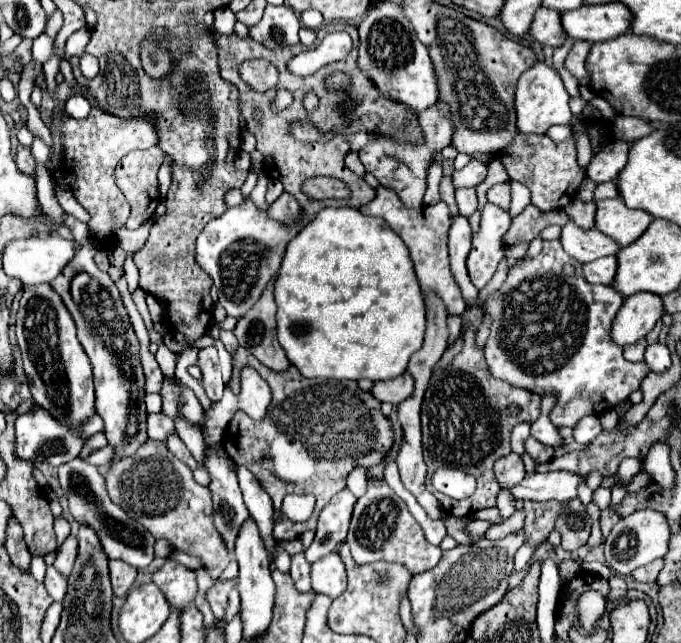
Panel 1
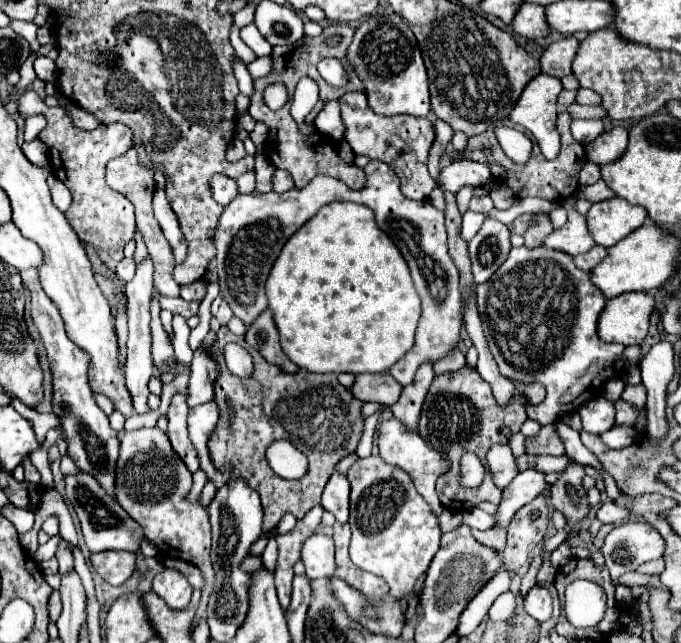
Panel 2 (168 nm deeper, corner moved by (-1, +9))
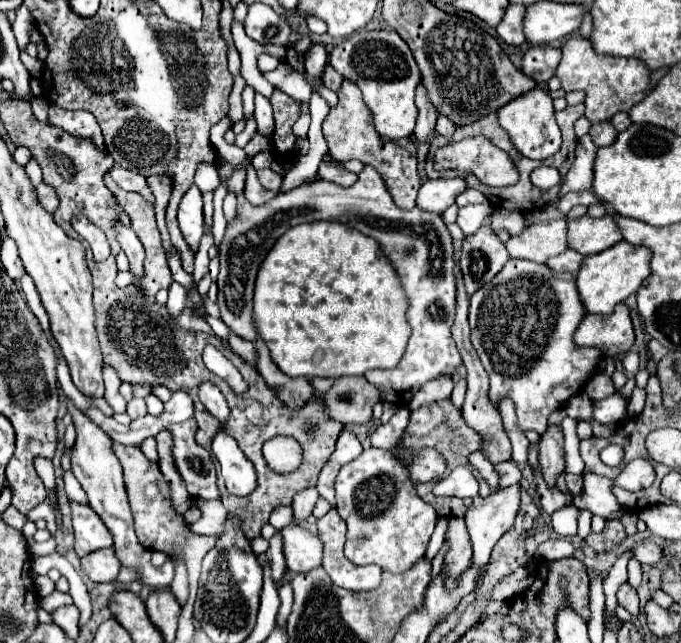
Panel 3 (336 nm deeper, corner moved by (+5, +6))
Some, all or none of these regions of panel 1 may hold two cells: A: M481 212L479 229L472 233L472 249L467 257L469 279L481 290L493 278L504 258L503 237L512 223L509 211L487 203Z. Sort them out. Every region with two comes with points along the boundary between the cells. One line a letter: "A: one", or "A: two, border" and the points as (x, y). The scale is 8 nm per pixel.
A: one

